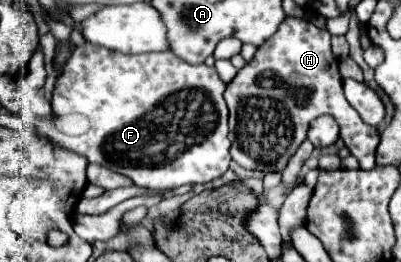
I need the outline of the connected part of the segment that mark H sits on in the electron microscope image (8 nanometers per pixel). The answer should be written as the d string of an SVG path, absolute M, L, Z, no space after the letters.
M287 17L277 33L265 41L255 53L255 57L237 71L235 79L227 85L225 101L229 107L229 141L231 141L231 157L245 169L259 169L259 171L283 171L289 157L297 151L297 147L305 141L309 123L315 117L331 115L341 127L341 139L353 157L357 157L361 169L375 167L375 149L379 145L379 133L375 127L367 125L357 111L347 103L343 95L341 75L337 61L331 53L331 33L327 29L317 29L307 19Z

